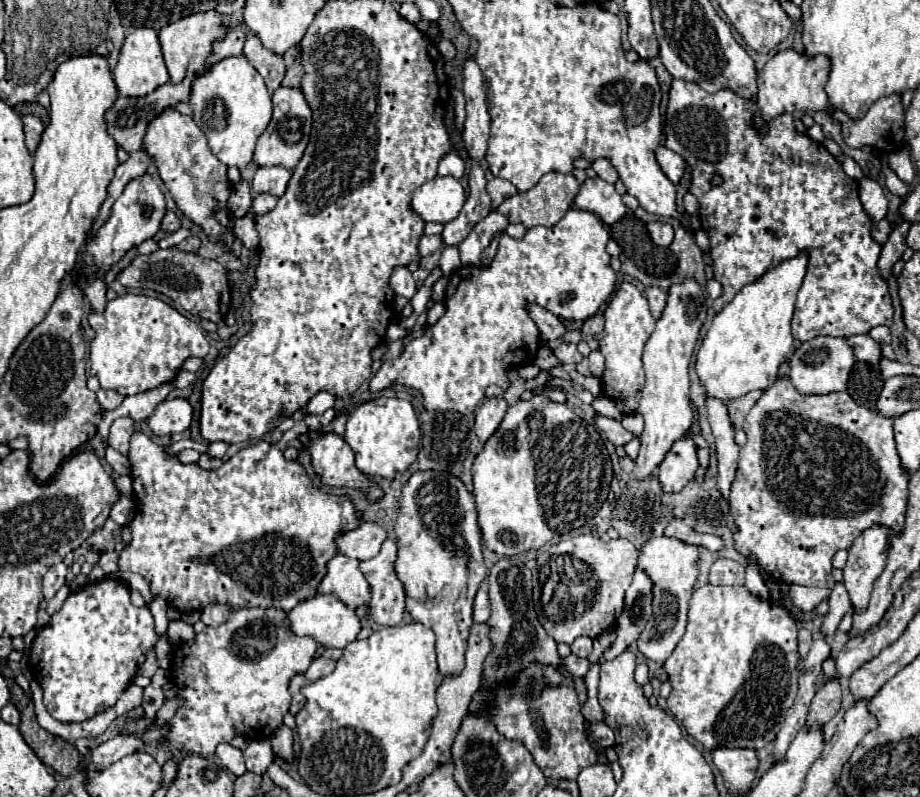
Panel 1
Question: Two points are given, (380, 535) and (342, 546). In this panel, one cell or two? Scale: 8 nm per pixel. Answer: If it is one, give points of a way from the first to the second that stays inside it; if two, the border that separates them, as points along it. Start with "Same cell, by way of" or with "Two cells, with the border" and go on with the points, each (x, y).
Same cell, by way of (369, 530)

